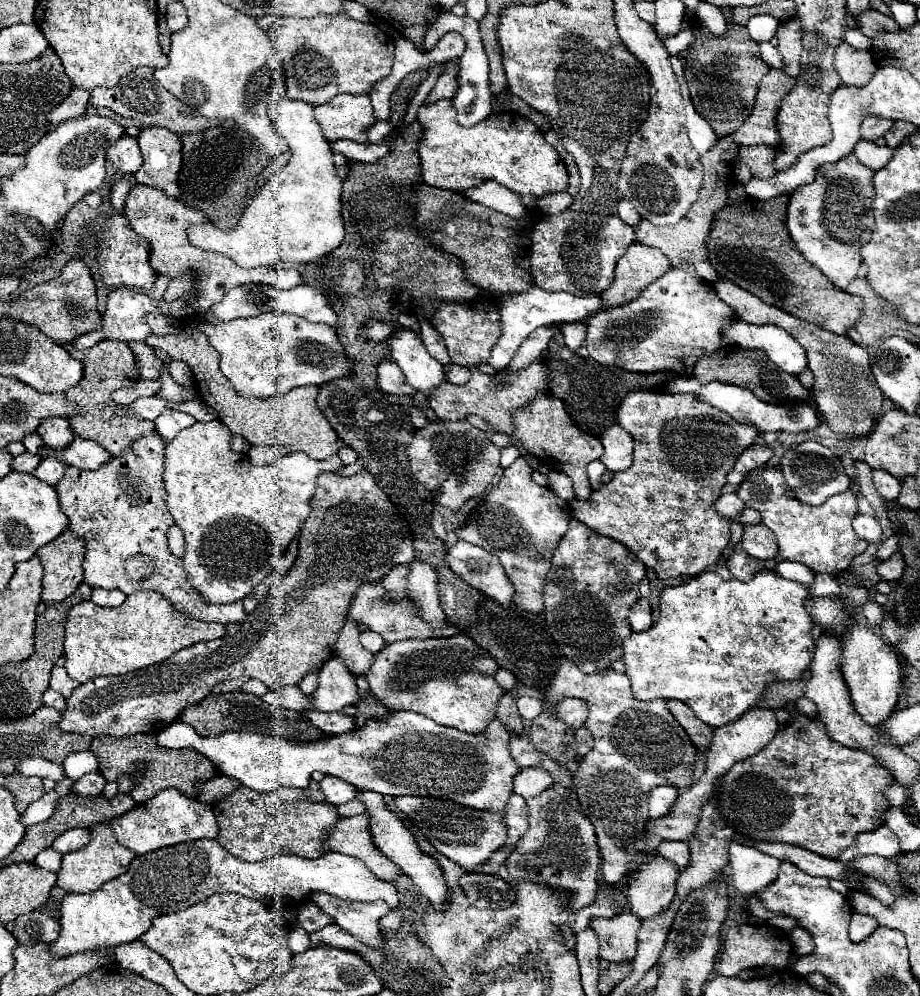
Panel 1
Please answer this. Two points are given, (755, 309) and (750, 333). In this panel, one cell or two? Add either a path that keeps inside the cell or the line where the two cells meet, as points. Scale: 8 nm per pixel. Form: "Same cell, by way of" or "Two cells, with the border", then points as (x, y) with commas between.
Two cells, with the border (736, 319), (745, 321), (749, 324), (772, 324), (784, 328), (805, 349), (807, 357), (807, 367)

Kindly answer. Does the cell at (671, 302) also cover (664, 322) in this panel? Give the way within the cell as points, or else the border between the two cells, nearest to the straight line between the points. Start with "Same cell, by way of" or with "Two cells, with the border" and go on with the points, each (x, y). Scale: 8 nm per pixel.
Same cell, by way of (674, 314)

